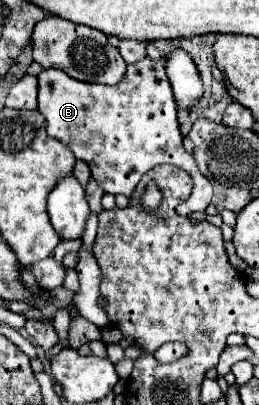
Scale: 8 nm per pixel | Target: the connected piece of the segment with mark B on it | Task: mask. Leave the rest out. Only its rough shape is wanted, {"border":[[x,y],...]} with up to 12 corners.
{"border":[[164,61],[114,87],[38,75],[48,135],[130,199],[148,169],[194,181],[176,207],[206,211],[212,185],[182,147]]}

